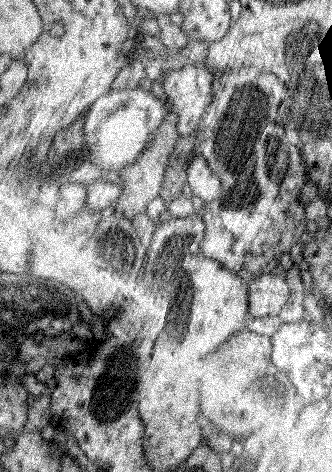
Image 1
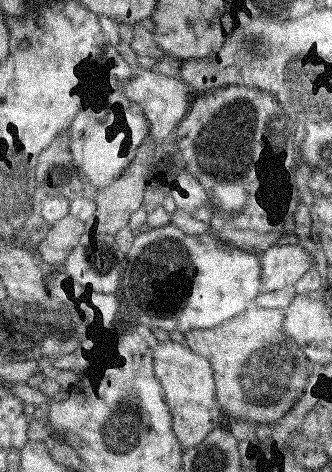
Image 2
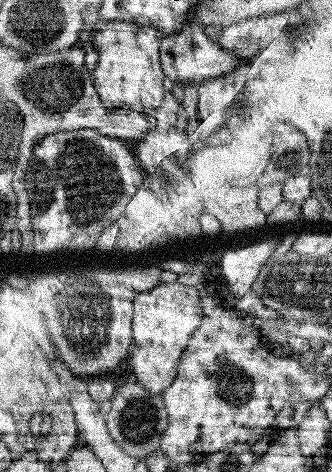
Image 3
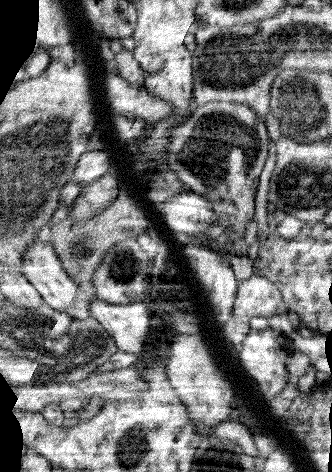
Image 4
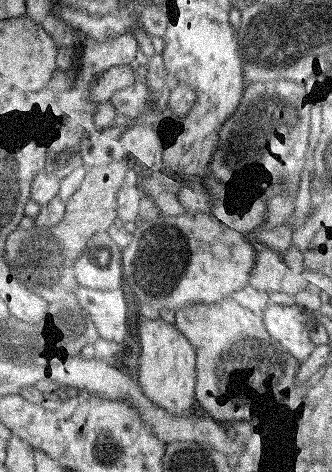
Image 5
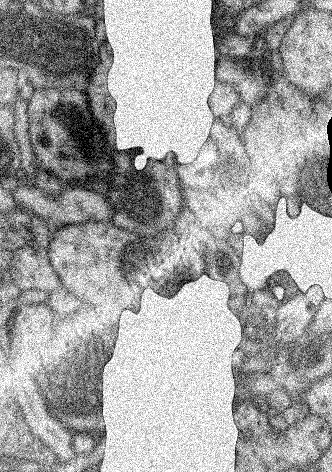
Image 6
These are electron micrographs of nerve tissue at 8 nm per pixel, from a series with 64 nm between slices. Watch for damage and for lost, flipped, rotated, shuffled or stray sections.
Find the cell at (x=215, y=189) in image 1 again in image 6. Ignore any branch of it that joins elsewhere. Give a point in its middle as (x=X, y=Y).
(x=80, y=205)

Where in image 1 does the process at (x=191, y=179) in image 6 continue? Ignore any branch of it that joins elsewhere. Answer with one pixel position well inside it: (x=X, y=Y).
(x=118, y=123)

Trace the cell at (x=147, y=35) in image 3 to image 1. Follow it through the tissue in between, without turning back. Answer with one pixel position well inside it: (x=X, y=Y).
(x=206, y=0)

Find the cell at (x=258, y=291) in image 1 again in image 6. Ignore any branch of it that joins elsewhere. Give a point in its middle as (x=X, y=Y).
(x=31, y=268)

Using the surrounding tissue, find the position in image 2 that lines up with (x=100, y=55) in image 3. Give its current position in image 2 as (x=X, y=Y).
(x=220, y=17)

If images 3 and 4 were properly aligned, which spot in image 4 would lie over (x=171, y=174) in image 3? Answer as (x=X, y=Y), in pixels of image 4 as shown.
(x=143, y=165)

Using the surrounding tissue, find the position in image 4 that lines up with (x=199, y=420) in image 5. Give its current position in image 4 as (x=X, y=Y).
(x=230, y=422)

